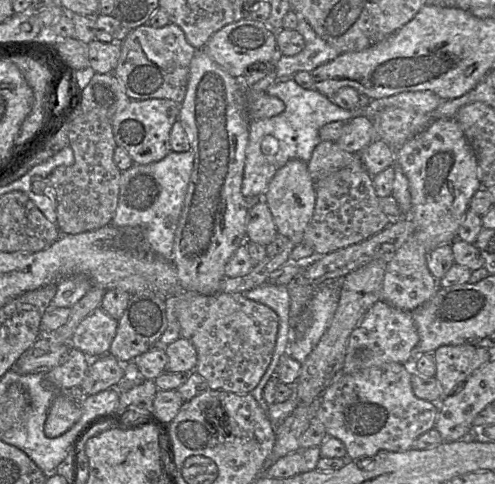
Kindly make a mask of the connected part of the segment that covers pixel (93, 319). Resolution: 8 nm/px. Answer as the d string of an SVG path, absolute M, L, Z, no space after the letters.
M98 307L80 322L70 339L70 345L84 352L90 359L110 353L117 326L118 320Z

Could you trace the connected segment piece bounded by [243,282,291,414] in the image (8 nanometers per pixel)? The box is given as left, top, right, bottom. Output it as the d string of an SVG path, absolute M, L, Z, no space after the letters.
M268 282L249 290L245 296L255 302L264 304L274 310L279 316L278 334L272 361L257 387L251 391L261 408L268 414L269 404L263 398L263 390L274 374L282 355L287 353L290 343L290 294L285 285L273 285Z

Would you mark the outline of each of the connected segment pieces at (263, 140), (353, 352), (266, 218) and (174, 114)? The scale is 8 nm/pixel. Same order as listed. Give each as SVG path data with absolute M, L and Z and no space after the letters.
M293 78L277 81L265 92L270 96L280 98L285 104L285 110L271 118L251 120L250 122L242 181L244 197L260 196L264 198L271 179L289 160L299 159L308 163L314 149L322 142L319 130L324 125L335 121L348 122L353 118L363 116L361 107L346 110L331 102L319 91L304 89Z
M380 299L367 310L352 331L347 344L342 372L353 374L388 362L410 365L415 358L415 348L418 342L419 335L411 312Z
M262 199L249 209L246 240L266 246L277 234L271 211Z
M170 99L130 100L128 105L111 119L117 146L127 151L134 164L158 162L171 151L170 131L178 119L180 103Z

